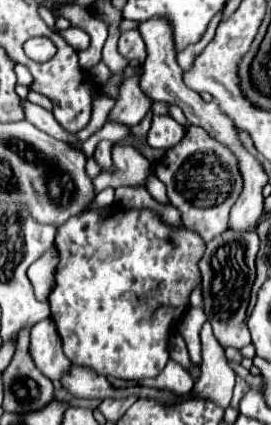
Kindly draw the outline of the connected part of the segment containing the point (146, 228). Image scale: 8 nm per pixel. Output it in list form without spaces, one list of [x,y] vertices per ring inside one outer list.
[[[112,206],[112,212],[102,216],[98,210],[88,210],[82,212],[80,216],[72,216],[68,218],[62,226],[56,228],[56,240],[54,246],[58,250],[58,266],[56,266],[56,286],[48,298],[50,302],[50,312],[52,318],[56,322],[56,330],[62,338],[62,350],[68,356],[68,360],[76,366],[86,366],[90,370],[94,370],[96,374],[102,376],[114,376],[120,380],[144,380],[144,378],[154,378],[158,376],[166,362],[170,360],[168,356],[168,338],[170,332],[174,330],[176,318],[182,318],[182,314],[186,312],[186,308],[190,306],[190,294],[196,286],[200,286],[202,282],[202,274],[198,268],[198,262],[202,260],[204,252],[206,252],[206,242],[202,240],[202,236],[198,236],[198,232],[184,228],[184,226],[168,226],[166,222],[162,222],[162,218],[148,210],[148,208],[118,208]]]

